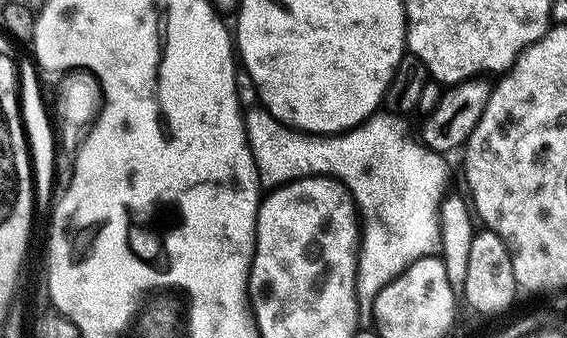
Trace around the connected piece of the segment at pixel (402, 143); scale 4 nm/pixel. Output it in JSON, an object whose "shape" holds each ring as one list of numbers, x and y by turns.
{"shape":[[256,107,243,114,243,126,255,166,259,172,259,183,264,190,278,189,301,177,322,175,334,177,351,192,358,216,361,218,361,240,359,242,359,272,355,275,355,294,359,304,360,322,372,320,375,300,384,287,397,275,401,275,417,259,432,256,440,248,439,206,443,202,447,187,447,160,442,153,434,153,420,140,407,137,407,125,402,116,386,111,376,112,362,125,348,129,338,135,304,135,298,129,290,129,272,117,268,109]]}

